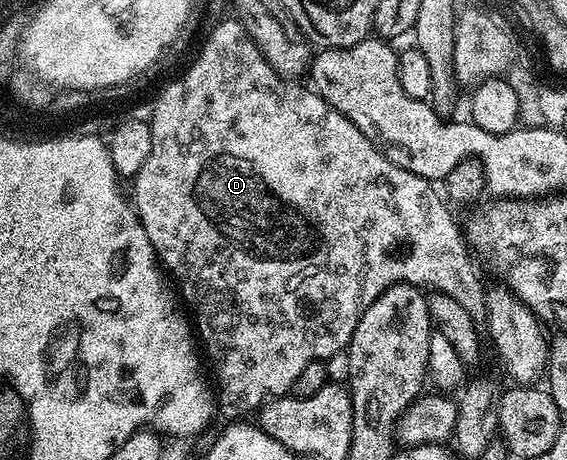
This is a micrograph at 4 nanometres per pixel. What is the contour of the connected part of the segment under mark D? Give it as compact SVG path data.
M223 19L205 38L205 46L198 51L193 66L181 73L184 81L177 83L170 80L169 86L158 95L157 102L153 105L153 117L149 121L151 155L147 155L147 163L143 163L137 176L132 178L131 204L137 211L143 231L147 231L147 239L151 239L151 247L157 253L158 262L167 270L175 285L177 280L180 300L187 309L189 304L188 312L191 314L196 336L203 346L204 356L207 361L209 356L209 361L217 372L215 401L221 404L222 411L229 419L245 419L248 418L245 417L248 413L256 414L266 401L286 396L307 363L328 362L329 357L335 356L340 349L342 352L348 346L353 328L359 323L363 311L367 311L373 300L392 285L404 283L425 291L446 293L474 319L484 318L486 286L481 285L481 277L473 266L466 234L457 226L452 213L454 210L446 204L438 190L438 194L433 190L436 189L434 182L388 161L369 142L367 135L363 135L363 131L355 127L355 123L332 109L312 88L304 89L303 86L280 77L273 70L272 63L265 58L268 57L266 50L254 43L253 37L240 20Z

